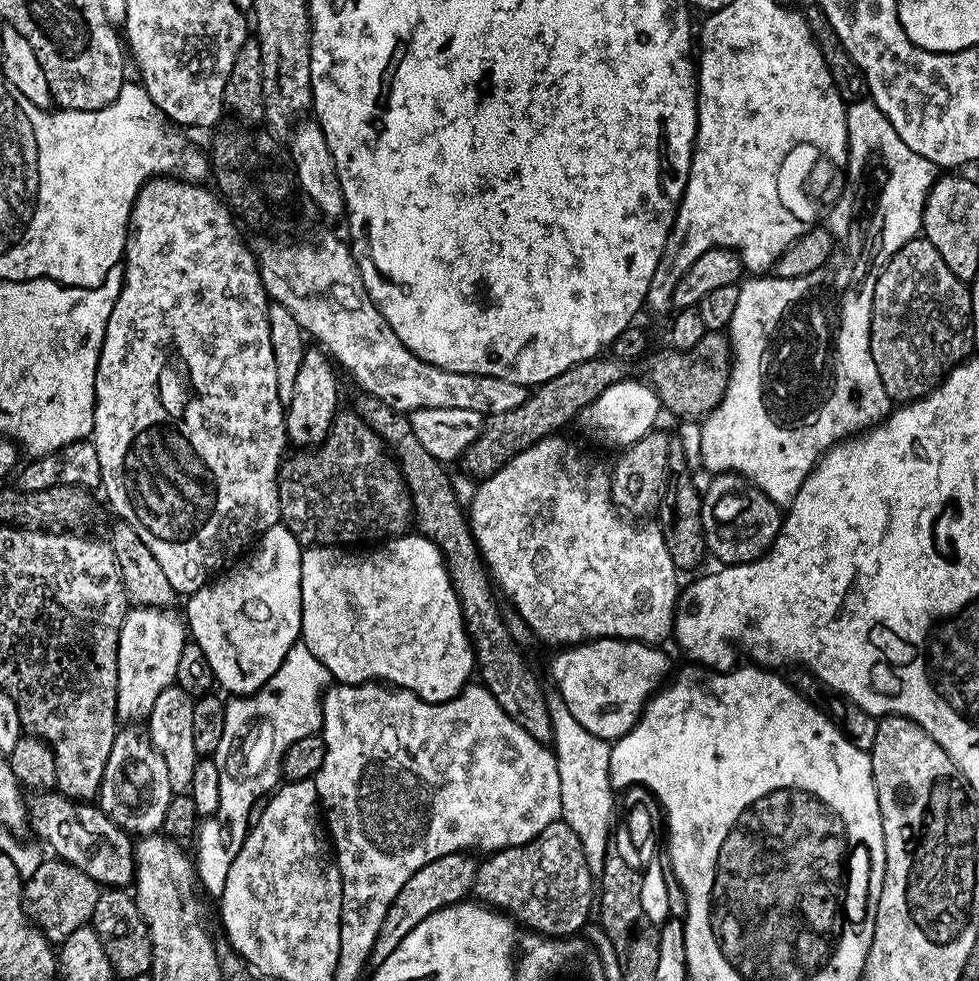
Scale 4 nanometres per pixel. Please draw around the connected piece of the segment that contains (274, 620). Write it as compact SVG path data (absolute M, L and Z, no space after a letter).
M283 526L268 528L259 537L255 548L256 553L249 558L248 564L241 568L229 567L223 574L217 575L214 582L205 584L199 592L191 593L189 600L192 601L188 604L186 615L191 639L208 656L209 665L215 673L215 683L219 687L232 688L233 697L253 696L257 688L272 677L288 649L298 642L298 625L302 618L302 610L298 607L298 545L294 534Z

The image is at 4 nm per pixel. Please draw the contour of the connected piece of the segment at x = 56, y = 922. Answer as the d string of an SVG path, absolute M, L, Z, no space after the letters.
M59 858L41 859L38 870L23 881L22 887L25 914L53 946L63 944L70 934L74 934L74 930L85 927L91 921L102 891L94 878L82 874L82 870Z

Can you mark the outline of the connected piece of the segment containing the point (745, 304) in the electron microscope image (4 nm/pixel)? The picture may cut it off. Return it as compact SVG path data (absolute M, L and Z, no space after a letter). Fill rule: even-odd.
M861 98L853 100L846 108L846 130L848 131L848 167L849 172L843 177L842 185L844 189L840 192L840 197L836 200L836 208L832 208L828 212L828 221L826 227L834 241L832 245L832 254L828 256L826 262L814 270L811 274L800 277L801 280L808 280L808 286L800 288L800 294L796 294L792 298L792 284L750 284L744 280L740 284L738 290L738 306L741 311L741 320L733 323L729 333L729 344L733 350L733 360L739 364L744 364L744 368L752 368L752 364L756 364L756 360L760 360L760 408L764 408L764 416L768 416L768 424L776 424L774 426L764 426L762 432L766 432L766 436L754 428L748 428L744 424L738 424L734 428L734 436L728 438L728 448L722 446L724 438L718 438L718 456L722 456L722 460L716 460L716 444L701 444L701 462L705 469L709 468L709 473L713 475L724 475L726 472L735 472L752 482L756 488L762 489L763 492L774 501L775 504L782 508L791 504L793 498L797 496L798 490L801 489L802 482L809 476L812 469L816 467L820 457L832 448L833 445L840 443L841 440L859 433L861 430L867 429L869 426L875 426L887 417L888 413L894 407L894 401L886 394L886 386L882 386L882 378L878 378L878 366L874 366L874 354L870 354L870 324L864 324L864 320L860 320L860 324L852 324L850 320L850 312L858 316L858 308L864 308L864 304L872 304L874 298L874 285L870 278L872 268L876 258L882 252L882 244L884 244L884 263L888 264L892 255L902 246L906 246L906 242L910 239L919 237L922 232L924 222L924 203L928 197L928 191L931 190L932 184L938 179L937 165L930 163L926 158L922 158L922 154L914 154L914 150L910 150L910 146L906 146L906 142L902 142L902 138L898 138L898 134L894 130L894 126L890 126L890 122L886 118L886 114L882 114L882 110L878 110L878 106L870 98ZM848 294L860 296L860 300L856 298L857 305L850 306Z

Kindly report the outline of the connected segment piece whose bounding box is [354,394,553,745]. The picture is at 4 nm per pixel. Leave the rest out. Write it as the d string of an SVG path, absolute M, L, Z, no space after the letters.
M360 394L357 397L354 410L384 439L388 451L400 465L400 473L404 475L408 492L412 495L414 524L419 535L438 545L447 563L448 576L451 577L456 596L460 600L460 613L464 615L464 629L468 631L468 638L472 641L474 668L478 673L479 683L490 694L494 694L494 702L498 702L498 706L502 706L502 710L506 710L506 714L510 714L510 718L514 718L514 722L518 722L518 726L522 726L522 730L526 730L530 738L551 745L553 733L547 709L548 692L540 685L535 670L528 665L529 657L515 645L503 624L494 582L488 565L480 556L480 547L472 537L472 526L462 502L454 494L450 472L444 469L447 467L441 460L434 458L434 454L423 448L422 442L418 442L412 429L412 421L405 413L397 412L395 408L383 404L373 396Z

